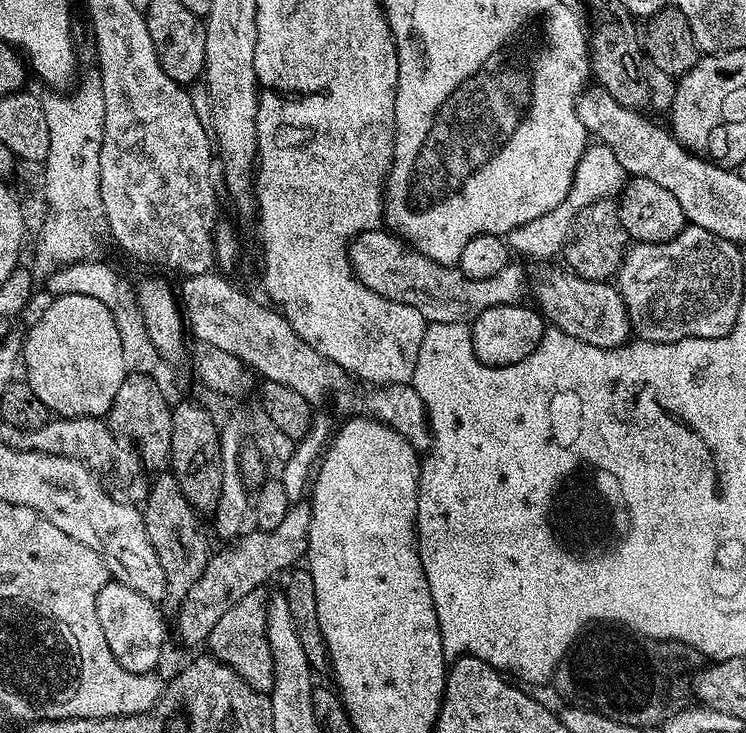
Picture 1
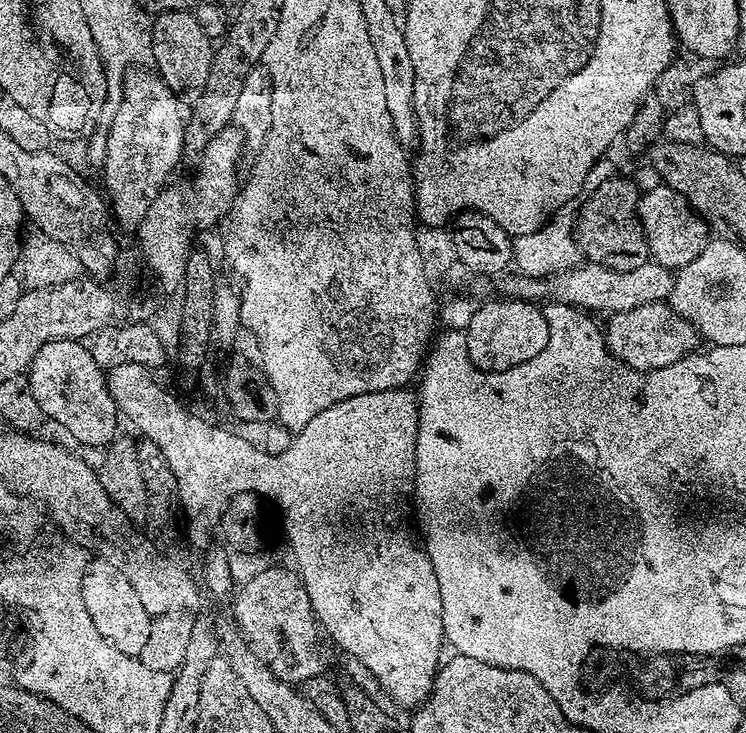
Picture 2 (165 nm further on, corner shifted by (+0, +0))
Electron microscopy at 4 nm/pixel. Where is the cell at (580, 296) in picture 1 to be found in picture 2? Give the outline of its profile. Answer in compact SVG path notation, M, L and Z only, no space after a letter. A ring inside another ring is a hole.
M657 302L647 305L646 311L640 310L635 314L628 314L623 319L616 318L612 329L606 332L606 347L615 359L621 364L635 368L637 372L652 372L655 368L665 368L673 364L678 357L685 356L697 347L698 333L690 322L686 322L672 311L666 302ZM647 312L656 319L656 329L648 325ZM624 324L628 329L623 332ZM625 336L625 340L624 340ZM652 339L656 339L656 344Z

